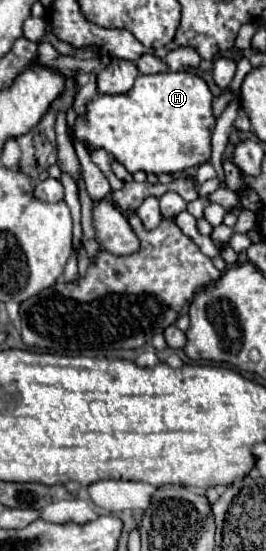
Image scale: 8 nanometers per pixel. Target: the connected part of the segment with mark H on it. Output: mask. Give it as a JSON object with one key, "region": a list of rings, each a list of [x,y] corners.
{"region":[[[193,73],[139,75],[131,93],[99,93],[89,101],[85,119],[75,119],[75,137],[87,147],[105,149],[129,173],[181,173],[211,159],[211,129],[217,121],[211,103],[207,83]]]}

